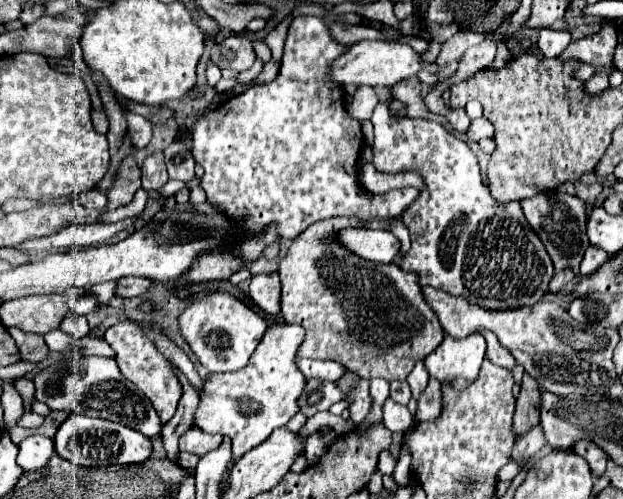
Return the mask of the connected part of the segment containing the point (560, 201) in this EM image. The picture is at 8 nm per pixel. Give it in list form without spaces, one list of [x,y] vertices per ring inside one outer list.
[[[558,188],[558,190],[542,190],[532,198],[524,198],[520,204],[528,224],[534,228],[534,232],[546,246],[556,270],[562,270],[562,266],[572,266],[572,270],[576,270],[578,274],[580,260],[584,256],[586,246],[590,244],[586,236],[586,202]]]

